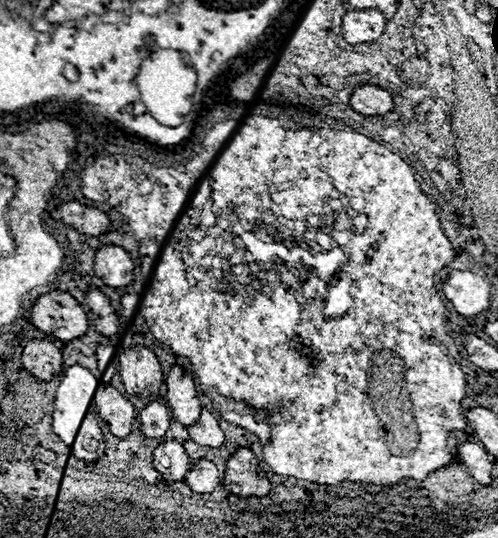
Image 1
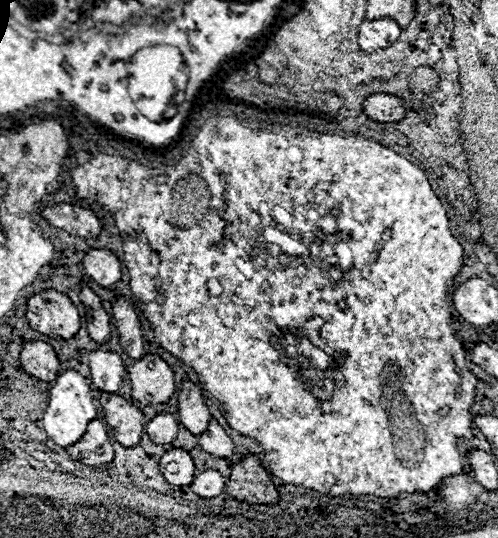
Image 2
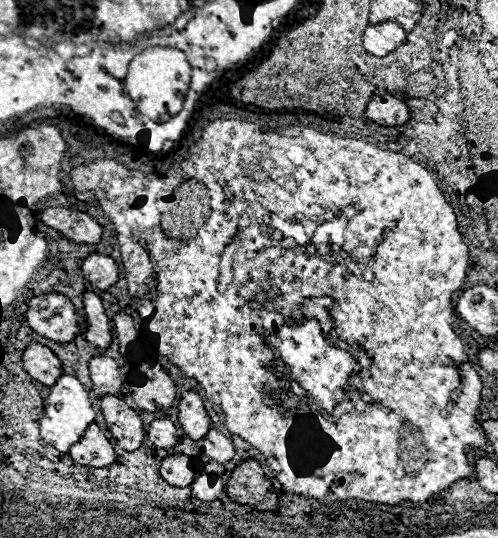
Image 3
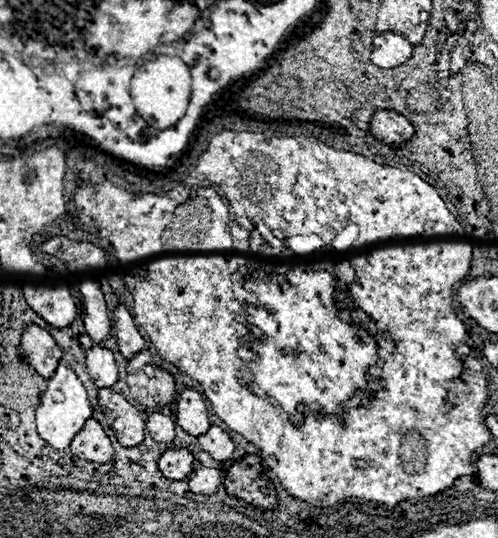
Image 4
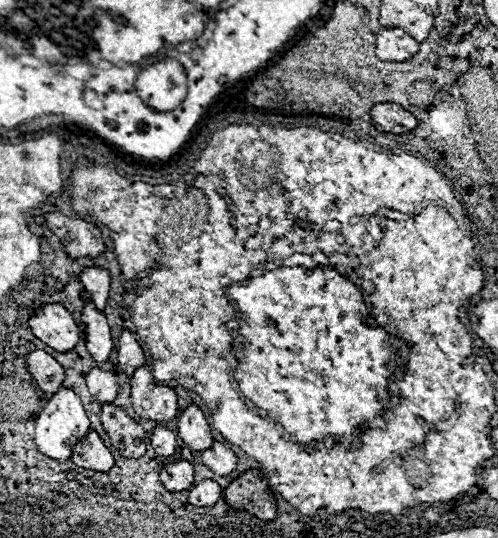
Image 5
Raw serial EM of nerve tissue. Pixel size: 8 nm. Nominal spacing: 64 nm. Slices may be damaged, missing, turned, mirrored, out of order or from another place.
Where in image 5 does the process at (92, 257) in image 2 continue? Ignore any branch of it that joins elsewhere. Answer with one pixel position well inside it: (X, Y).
(97, 282)

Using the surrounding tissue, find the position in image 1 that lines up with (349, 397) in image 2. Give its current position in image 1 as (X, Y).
(344, 395)

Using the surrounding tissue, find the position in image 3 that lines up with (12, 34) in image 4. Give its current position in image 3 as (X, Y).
(11, 27)

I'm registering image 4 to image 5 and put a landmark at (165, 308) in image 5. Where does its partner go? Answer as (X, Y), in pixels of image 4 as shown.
(163, 295)

